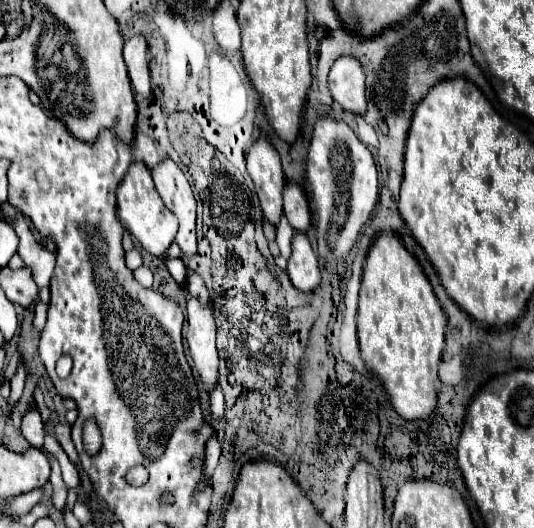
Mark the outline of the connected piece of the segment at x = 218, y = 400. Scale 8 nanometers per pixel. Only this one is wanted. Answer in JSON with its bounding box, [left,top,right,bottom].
[210,383,224,425]

